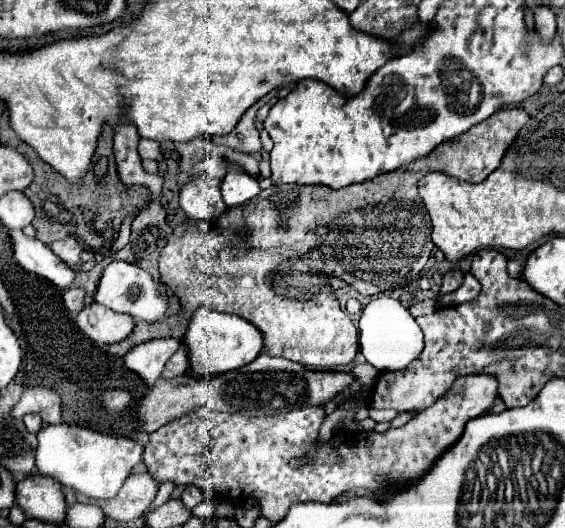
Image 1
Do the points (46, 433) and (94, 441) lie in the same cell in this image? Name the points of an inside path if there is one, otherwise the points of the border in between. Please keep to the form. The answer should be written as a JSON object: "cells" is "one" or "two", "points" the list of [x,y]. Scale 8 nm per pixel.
{"cells":"one","points":[[70,436]]}

